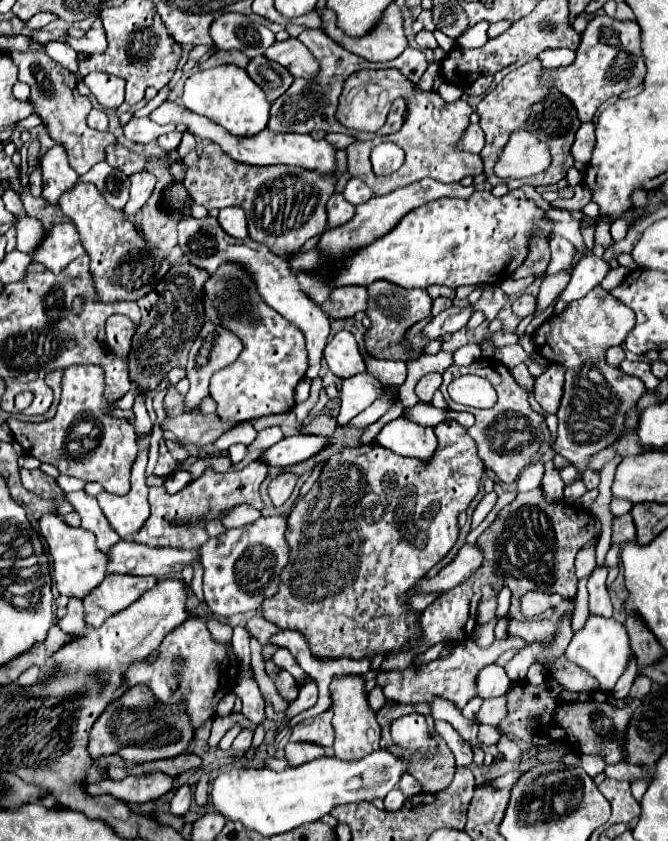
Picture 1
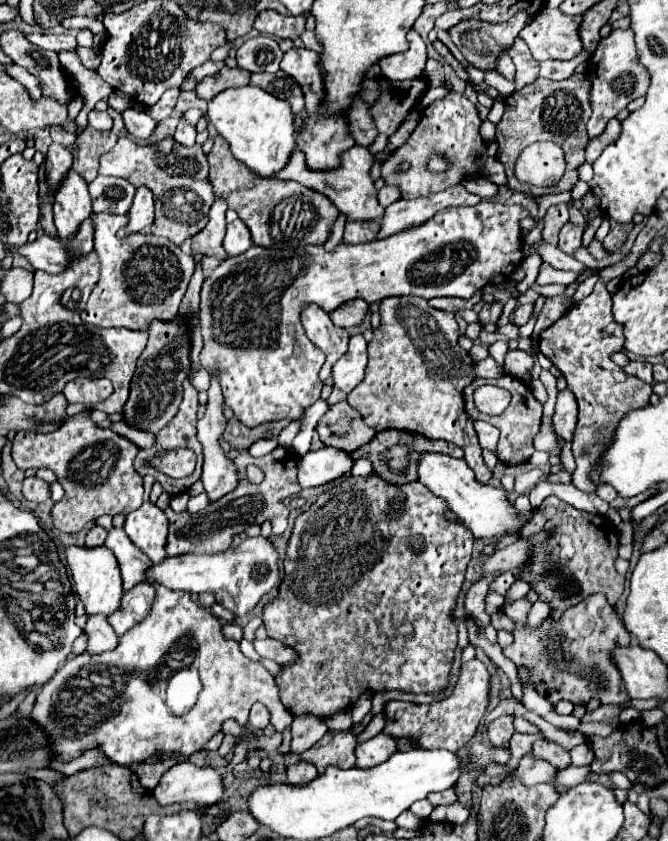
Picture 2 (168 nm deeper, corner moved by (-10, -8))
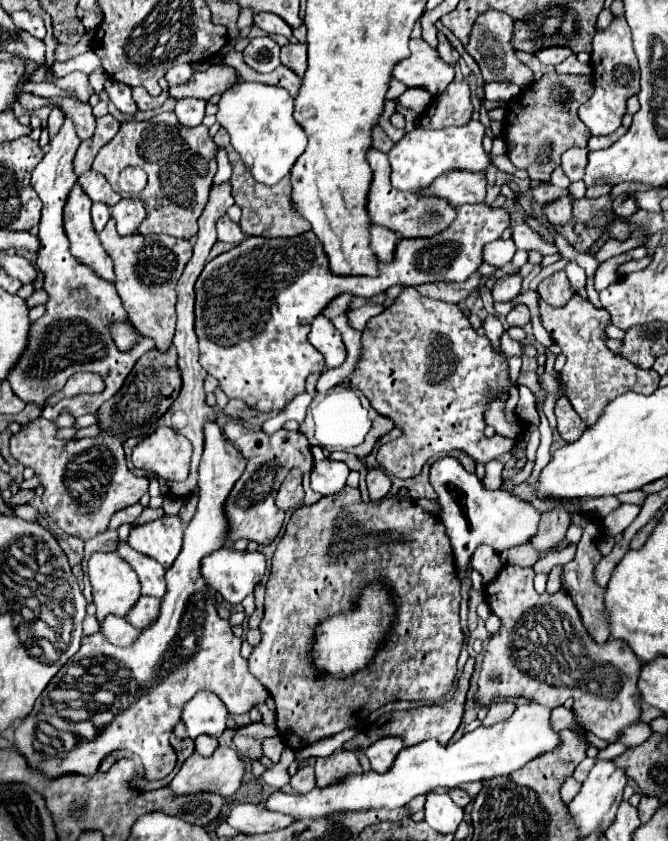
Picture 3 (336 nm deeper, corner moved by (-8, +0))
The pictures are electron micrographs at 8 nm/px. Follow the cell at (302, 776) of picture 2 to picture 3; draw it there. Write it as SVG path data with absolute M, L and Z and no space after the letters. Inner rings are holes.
M308 764L300 766L300 768L298 768L298 772L296 772L296 774L290 778L290 786L292 786L292 790L296 790L298 794L310 792L310 790L316 786L312 766L308 766Z

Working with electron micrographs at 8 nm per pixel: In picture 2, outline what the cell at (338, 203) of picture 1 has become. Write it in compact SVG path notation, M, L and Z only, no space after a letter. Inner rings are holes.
M370 220L370 222L346 222L346 230L344 230L344 242L346 244L366 244L370 240L376 240L378 234L378 222Z

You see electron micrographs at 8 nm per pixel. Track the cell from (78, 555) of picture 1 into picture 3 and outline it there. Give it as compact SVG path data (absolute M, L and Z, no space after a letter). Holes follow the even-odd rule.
M94 552L86 562L86 574L92 584L92 596L96 604L96 618L102 620L106 614L124 616L128 608L140 598L140 584L136 580L136 572L128 566L126 560L122 560L116 552Z

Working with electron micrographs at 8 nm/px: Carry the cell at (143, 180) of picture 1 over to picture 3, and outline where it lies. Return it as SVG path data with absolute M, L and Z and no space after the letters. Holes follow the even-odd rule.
M122 198L116 206L112 206L112 218L116 220L118 232L122 236L134 234L146 218L144 202L140 202L138 198Z

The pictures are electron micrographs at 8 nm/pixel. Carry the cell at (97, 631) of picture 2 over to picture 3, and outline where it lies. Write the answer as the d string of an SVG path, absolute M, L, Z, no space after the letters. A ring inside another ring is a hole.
M106 616L100 622L100 632L104 634L104 638L116 646L128 646L132 644L132 640L140 634L138 628L132 628L126 620L122 620L120 616Z

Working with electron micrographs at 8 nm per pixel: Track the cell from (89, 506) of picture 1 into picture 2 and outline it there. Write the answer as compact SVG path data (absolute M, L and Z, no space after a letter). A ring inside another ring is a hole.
M112 528L108 532L106 538L106 548L110 548L114 552L114 556L118 558L120 570L122 570L122 578L124 578L124 588L134 588L142 582L146 582L146 572L150 570L150 558L146 554L142 554L132 540L126 536L124 530Z

